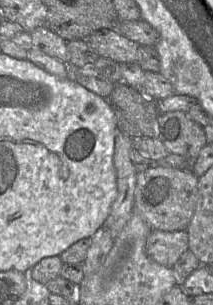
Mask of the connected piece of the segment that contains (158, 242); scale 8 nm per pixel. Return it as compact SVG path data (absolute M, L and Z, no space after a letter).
M152 230L146 239L145 251L152 261L172 268L180 256L188 250L188 244L186 230Z

